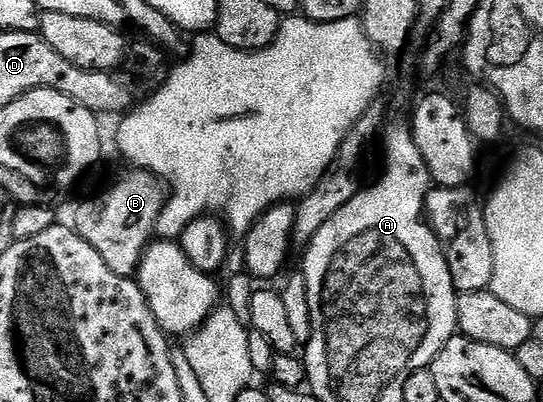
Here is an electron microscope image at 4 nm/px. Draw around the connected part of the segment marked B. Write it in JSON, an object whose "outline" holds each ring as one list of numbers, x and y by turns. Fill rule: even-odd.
{"outline":[[144,170,129,171,133,172,127,173,102,198,101,204,97,200,83,201,78,206,77,213,73,216,71,227,74,232,79,234,79,238,91,242,91,246,95,246,95,250,99,250,99,255,103,257,103,262,107,262,107,266,111,266,111,270,115,270,115,274,132,277,136,273,137,267,141,265,141,256,145,253,145,249,149,247,151,241,154,239,157,219,165,208,167,192,163,187,162,181,158,180,153,173]]}

